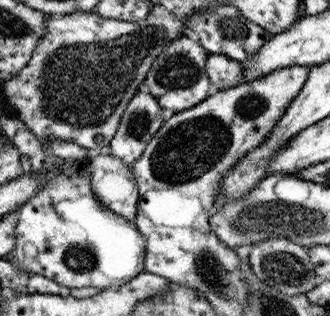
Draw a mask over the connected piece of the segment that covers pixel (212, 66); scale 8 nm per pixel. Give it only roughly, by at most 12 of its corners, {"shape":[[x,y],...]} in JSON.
{"shape":[[209,54],[206,73],[220,89],[242,82],[242,63]]}

